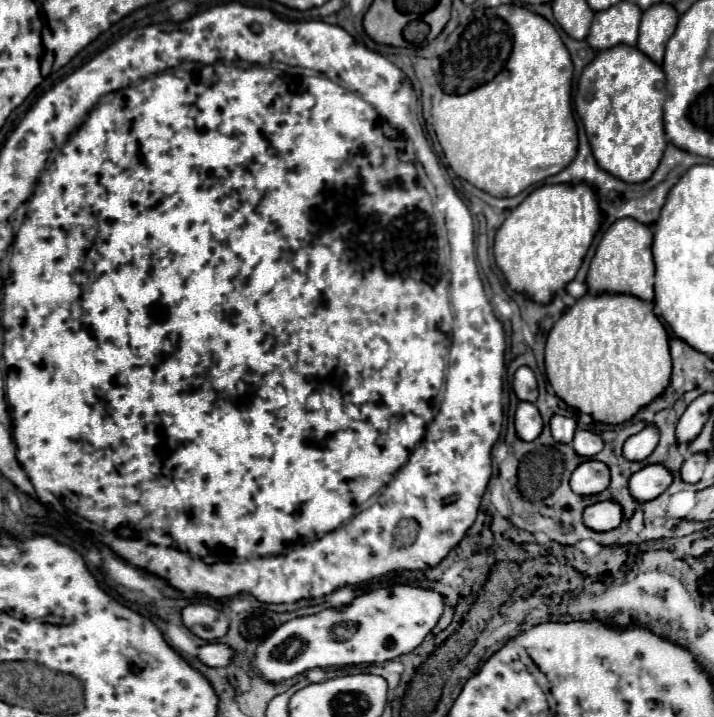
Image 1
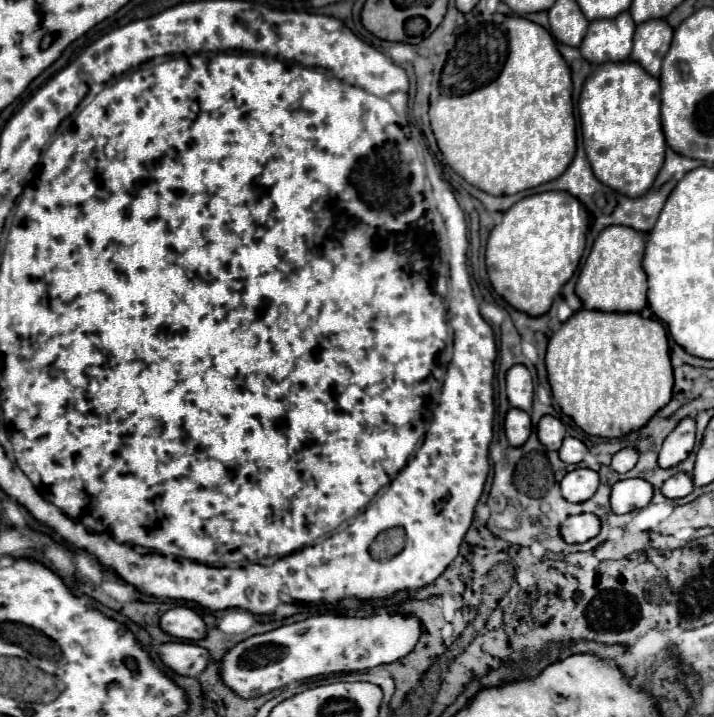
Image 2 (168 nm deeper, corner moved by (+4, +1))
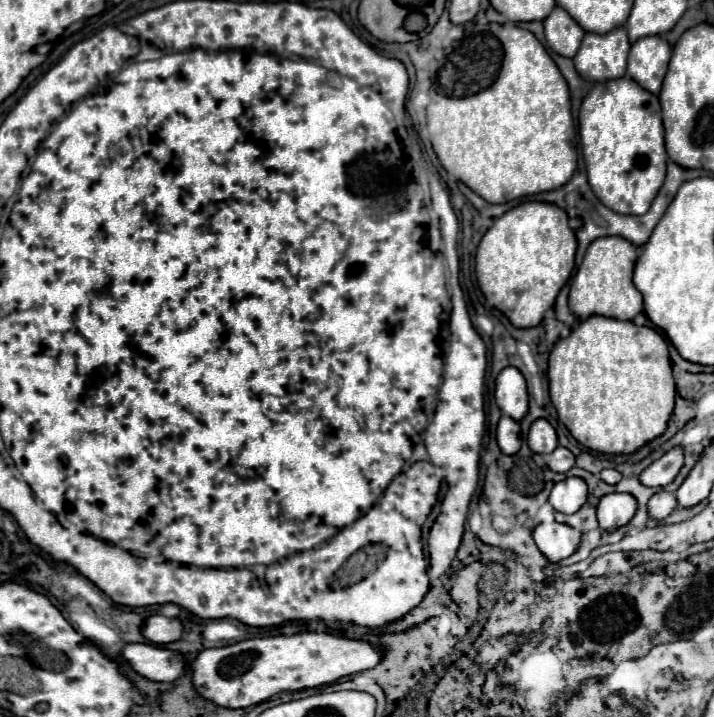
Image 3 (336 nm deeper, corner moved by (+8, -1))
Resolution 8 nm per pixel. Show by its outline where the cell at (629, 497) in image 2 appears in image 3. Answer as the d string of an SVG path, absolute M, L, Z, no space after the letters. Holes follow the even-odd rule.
M608 493L604 495L604 499L600 499L596 511L600 527L606 531L614 531L634 517L636 499L632 499L632 495L628 493Z

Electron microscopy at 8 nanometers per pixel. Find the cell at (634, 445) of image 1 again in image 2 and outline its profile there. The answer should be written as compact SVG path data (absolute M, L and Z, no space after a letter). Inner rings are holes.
M622 449L612 457L612 469L616 473L626 473L630 471L638 461L638 451L636 449Z

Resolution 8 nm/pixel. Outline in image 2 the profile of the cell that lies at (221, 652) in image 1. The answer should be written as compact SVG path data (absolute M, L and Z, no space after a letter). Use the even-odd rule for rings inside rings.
M164 643L158 655L166 667L184 677L198 677L208 665L208 651L196 643Z

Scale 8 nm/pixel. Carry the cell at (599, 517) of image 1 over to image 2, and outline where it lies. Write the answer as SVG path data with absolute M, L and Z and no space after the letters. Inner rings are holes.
M592 513L568 517L560 525L560 537L570 545L572 543L586 543L588 539L596 537L598 531L600 531L600 521L598 521L598 517L592 517Z

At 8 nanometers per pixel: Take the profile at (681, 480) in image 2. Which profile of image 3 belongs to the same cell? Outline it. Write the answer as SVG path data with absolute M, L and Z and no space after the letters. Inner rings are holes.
M660 489L658 493L654 493L650 497L650 501L648 501L648 513L650 513L650 517L664 519L664 517L668 517L676 509L676 505L678 505L676 503L676 495Z

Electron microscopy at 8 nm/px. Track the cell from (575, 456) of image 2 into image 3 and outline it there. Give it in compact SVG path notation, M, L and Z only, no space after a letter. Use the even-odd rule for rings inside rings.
M558 445L556 451L548 455L548 467L556 473L566 473L568 469L574 467L574 463L576 463L576 457L572 455L570 449L566 449L562 445Z

